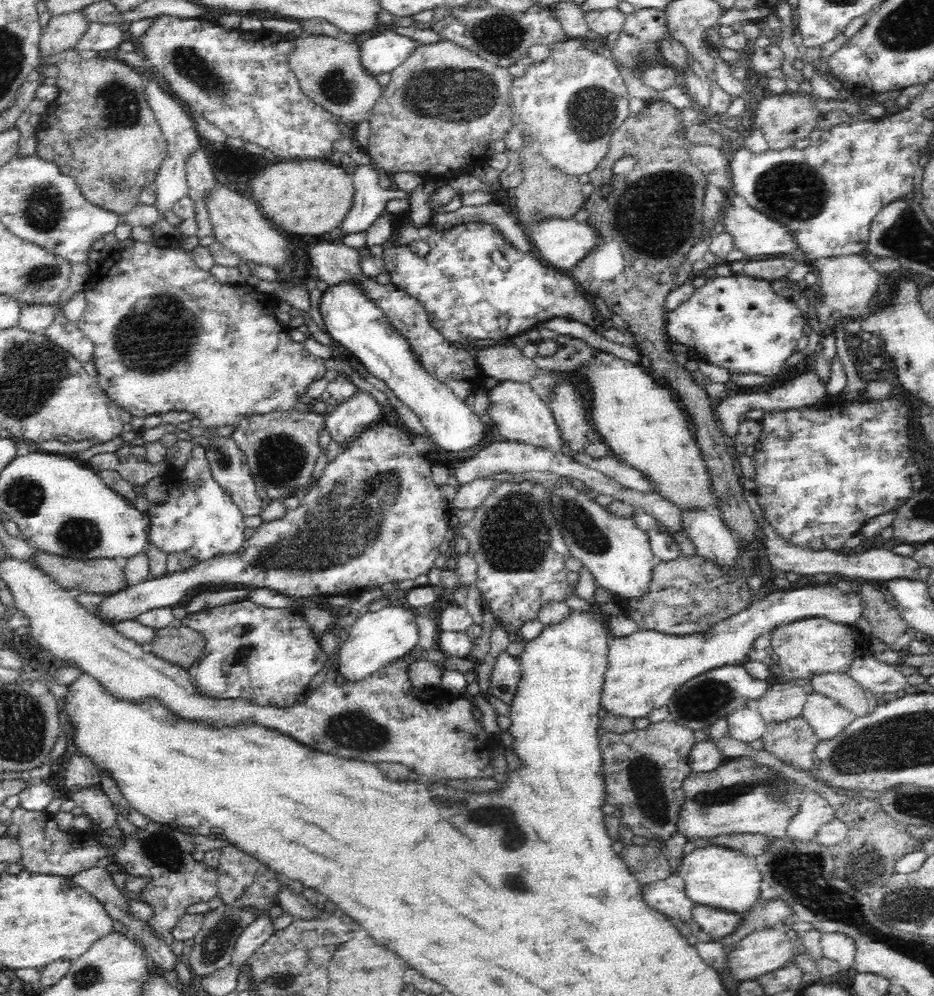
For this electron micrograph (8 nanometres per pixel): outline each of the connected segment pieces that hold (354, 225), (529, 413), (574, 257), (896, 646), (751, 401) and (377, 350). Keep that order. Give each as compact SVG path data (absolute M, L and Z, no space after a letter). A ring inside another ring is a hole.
M354 164L350 172L354 176L356 198L352 210L338 226L344 236L368 232L376 222L376 218L386 210L386 204L390 200L410 200L412 192L404 192L398 188L384 190L380 186L382 170L378 170L374 164L358 164L358 166Z
M514 380L494 382L490 386L490 408L488 408L488 414L496 422L498 432L504 438L504 442L522 442L522 444L528 444L528 446L550 450L552 454L570 456L574 462L584 464L584 466L588 466L588 468L592 468L592 470L596 470L596 472L600 472L600 474L604 474L604 476L608 476L612 480L616 480L618 484L622 484L626 488L632 488L636 492L652 492L652 486L648 484L648 480L640 472L636 472L632 466L624 464L616 456L592 458L592 456L586 456L584 450L574 454L572 448L570 448L570 442L564 438L564 432L560 430L560 426L556 422L556 416L554 416L550 404L538 392L534 392L526 382L514 382Z
M550 220L528 232L530 232L530 238L534 240L534 246L538 248L540 260L544 260L556 270L570 270L570 272L576 270L580 262L584 262L596 248L604 246L606 242L602 232L596 226L590 226L588 222L580 224L576 220Z
M866 580L862 582L862 586L856 586L856 594L862 600L862 614L872 624L872 636L886 642L890 650L904 654L906 646L916 640L916 634L904 622L900 612L886 602L888 594L882 588L876 588Z
M804 372L794 376L792 380L784 382L778 388L770 388L770 390L760 390L760 392L742 392L742 394L732 394L732 396L722 396L722 400L718 402L718 406L712 410L720 428L726 432L726 436L730 436L734 442L738 440L740 434L740 416L748 414L750 410L764 410L764 412L772 412L772 410L788 410L788 408L800 408L818 400L828 398L826 394L826 384L818 378L816 372Z
M330 288L322 294L320 310L326 326L324 332L328 332L332 340L340 342L350 352L354 352L370 374L384 380L390 386L390 390L418 414L418 418L430 434L428 440L436 452L462 454L466 450L474 450L476 446L480 446L486 434L486 424L480 420L480 416L476 416L464 400L460 400L442 382L428 376L416 364L412 352L408 350L408 344L400 336L396 336L392 328L388 328L388 320L358 288Z

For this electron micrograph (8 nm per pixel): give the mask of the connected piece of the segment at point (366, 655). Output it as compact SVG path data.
M386 604L378 612L366 612L350 630L348 640L340 648L338 666L344 680L360 680L372 676L372 672L382 670L390 662L406 658L420 644L418 610L404 604Z

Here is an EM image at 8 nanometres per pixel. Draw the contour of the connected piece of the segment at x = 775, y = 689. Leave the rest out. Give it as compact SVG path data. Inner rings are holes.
M774 684L754 708L760 710L766 724L778 724L786 720L794 720L804 714L804 706L808 702L808 694L798 684Z

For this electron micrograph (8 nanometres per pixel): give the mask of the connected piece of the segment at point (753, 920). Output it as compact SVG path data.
M758 902L758 906L750 910L748 922L746 922L734 936L720 940L720 944L726 946L726 948L730 948L730 946L734 946L736 942L740 942L742 938L746 938L748 934L752 934L756 926L760 926L760 924L764 924L764 922L768 922L770 926L784 924L790 914L792 914L792 910L786 908L782 902L772 902L772 904L768 904L768 906L764 906L764 904Z

